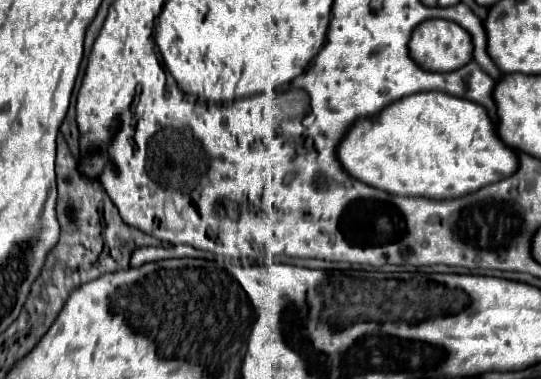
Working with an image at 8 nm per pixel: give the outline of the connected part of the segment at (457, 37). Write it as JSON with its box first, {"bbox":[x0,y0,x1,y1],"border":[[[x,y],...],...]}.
{"bbox":[409,19,473,73],"border":[[[429,19],[415,27],[413,37],[409,41],[409,55],[425,71],[439,71],[439,73],[457,71],[459,67],[465,67],[473,59],[471,35],[461,25],[457,25],[453,21]]]}

